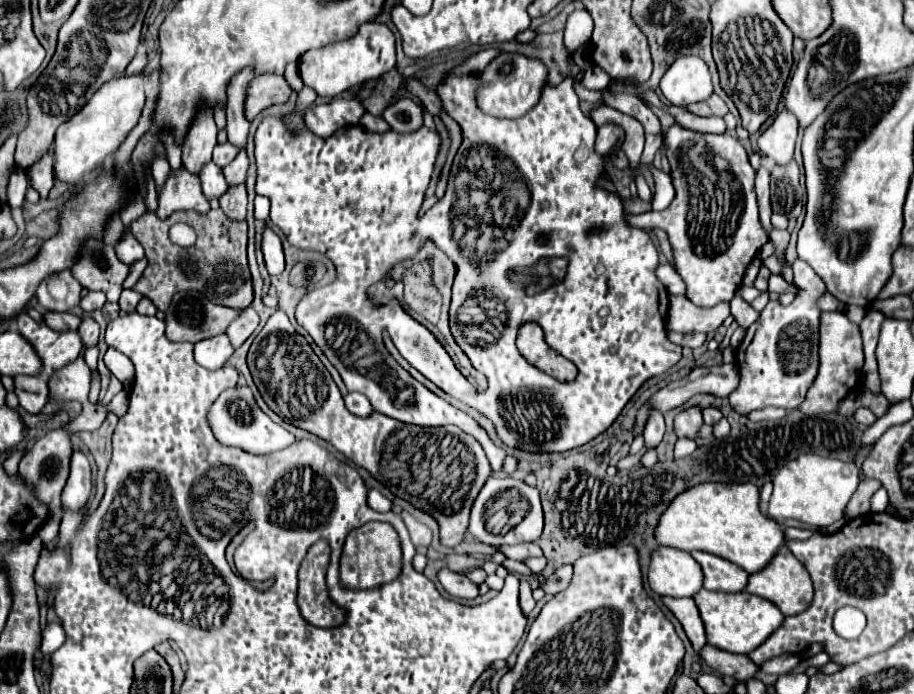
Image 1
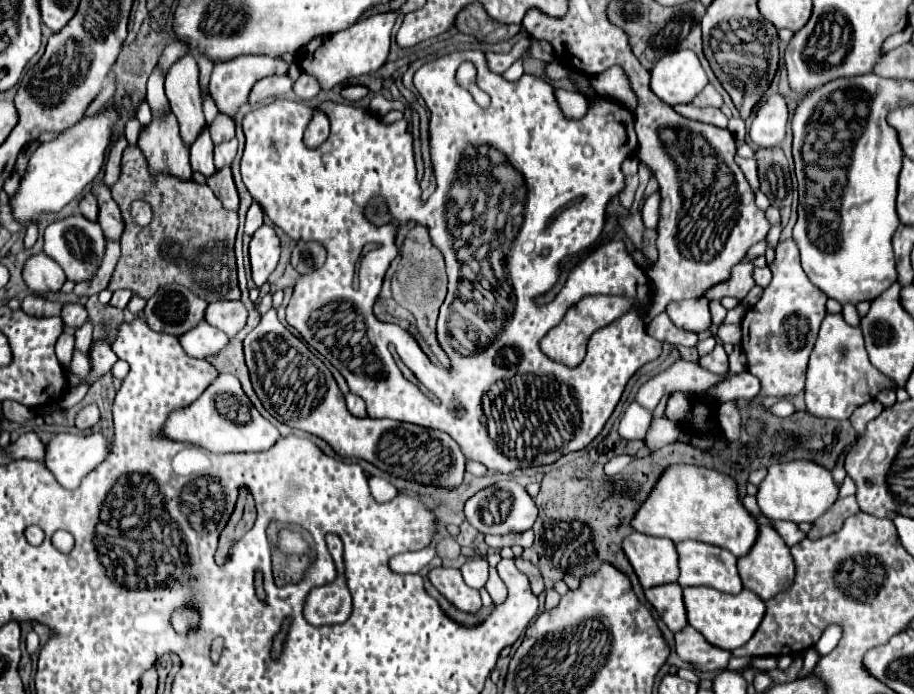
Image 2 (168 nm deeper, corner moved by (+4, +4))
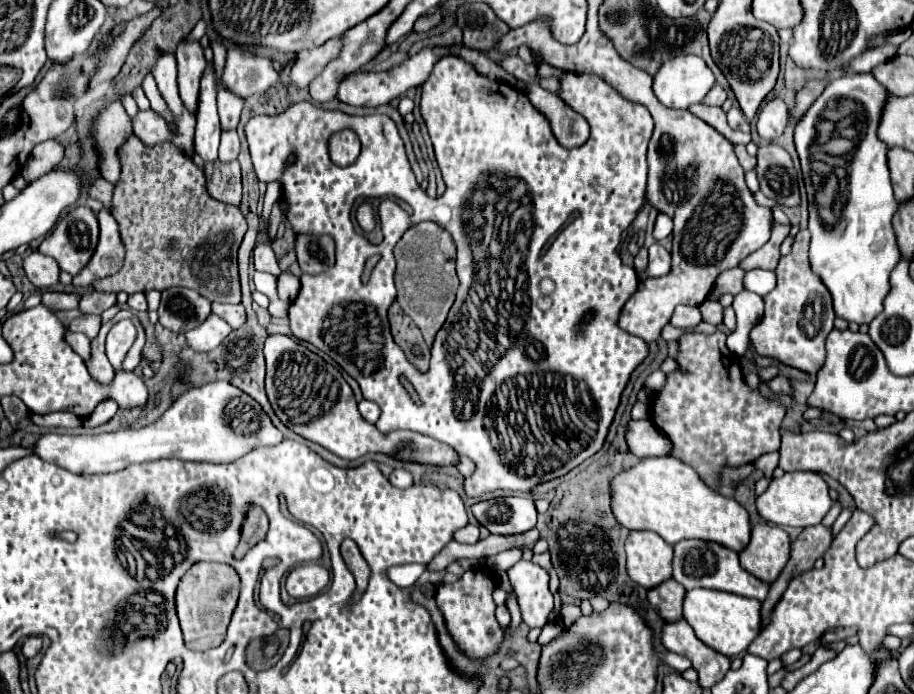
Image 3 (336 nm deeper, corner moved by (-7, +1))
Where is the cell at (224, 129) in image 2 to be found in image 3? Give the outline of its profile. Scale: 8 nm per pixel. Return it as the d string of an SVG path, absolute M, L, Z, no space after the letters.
M220 86L218 90L218 114L220 114L220 124L224 130L234 130L240 120L240 110L242 110L242 98L232 94L230 90L224 90Z

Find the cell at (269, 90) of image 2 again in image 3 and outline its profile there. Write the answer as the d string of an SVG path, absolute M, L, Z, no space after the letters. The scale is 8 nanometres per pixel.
M332 38L318 48L300 52L290 72L290 82L294 82L298 88L306 88L316 76L320 76L320 72L324 70L324 64L332 62L332 58L338 58L340 46L342 46L342 40Z

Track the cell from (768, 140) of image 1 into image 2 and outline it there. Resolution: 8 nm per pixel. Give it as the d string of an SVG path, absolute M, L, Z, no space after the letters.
M771 95L757 111L749 137L757 147L777 147L785 139L789 123L789 109L783 95Z

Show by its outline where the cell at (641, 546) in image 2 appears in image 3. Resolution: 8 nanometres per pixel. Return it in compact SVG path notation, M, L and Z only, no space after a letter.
M638 530L626 538L628 574L644 588L654 588L672 578L672 554L672 546L656 532Z

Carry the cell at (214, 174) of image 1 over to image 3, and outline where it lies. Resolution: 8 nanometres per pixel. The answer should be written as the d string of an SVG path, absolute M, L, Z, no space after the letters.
M208 64L208 70L200 80L200 98L196 108L196 132L194 132L196 152L206 162L218 160L220 122L216 112L216 86L218 86L218 76L212 64Z

